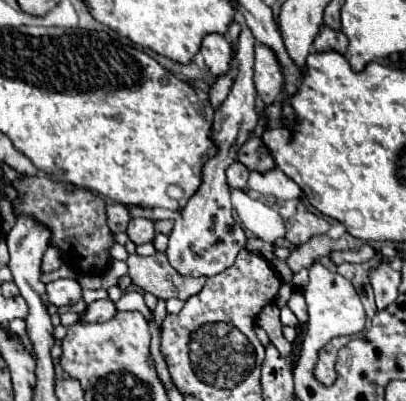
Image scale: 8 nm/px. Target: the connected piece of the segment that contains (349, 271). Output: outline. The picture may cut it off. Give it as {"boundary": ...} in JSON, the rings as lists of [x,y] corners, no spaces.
{"boundary":[[[376,249],[374,257],[370,261],[364,261],[364,263],[344,263],[340,265],[336,271],[346,277],[358,291],[358,295],[362,297],[362,303],[364,303],[364,309],[366,309],[366,317],[368,321],[374,317],[376,313],[376,305],[374,305],[374,291],[372,291],[372,285],[370,285],[370,271],[374,271],[374,267],[380,267],[382,263],[382,253]]]}

